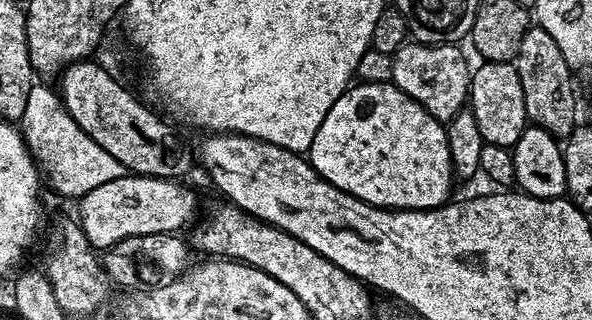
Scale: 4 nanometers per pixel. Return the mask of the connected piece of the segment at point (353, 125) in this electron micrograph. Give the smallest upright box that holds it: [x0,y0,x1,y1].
[307,82,455,211]

